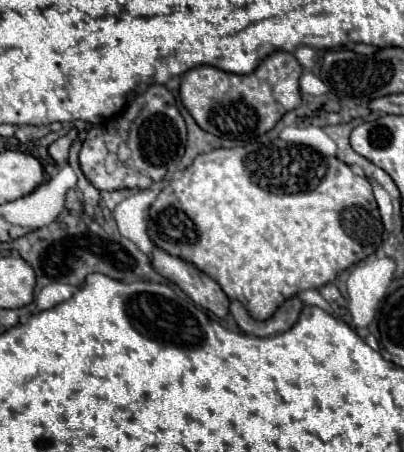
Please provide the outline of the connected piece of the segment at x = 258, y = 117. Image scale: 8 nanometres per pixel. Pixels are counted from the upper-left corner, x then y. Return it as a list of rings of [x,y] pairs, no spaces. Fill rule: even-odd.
[[[286,51],[272,53],[250,75],[236,75],[212,65],[200,65],[182,75],[180,97],[204,131],[218,137],[244,141],[264,135],[282,119],[284,113],[300,105],[300,75],[302,65],[292,53]]]

